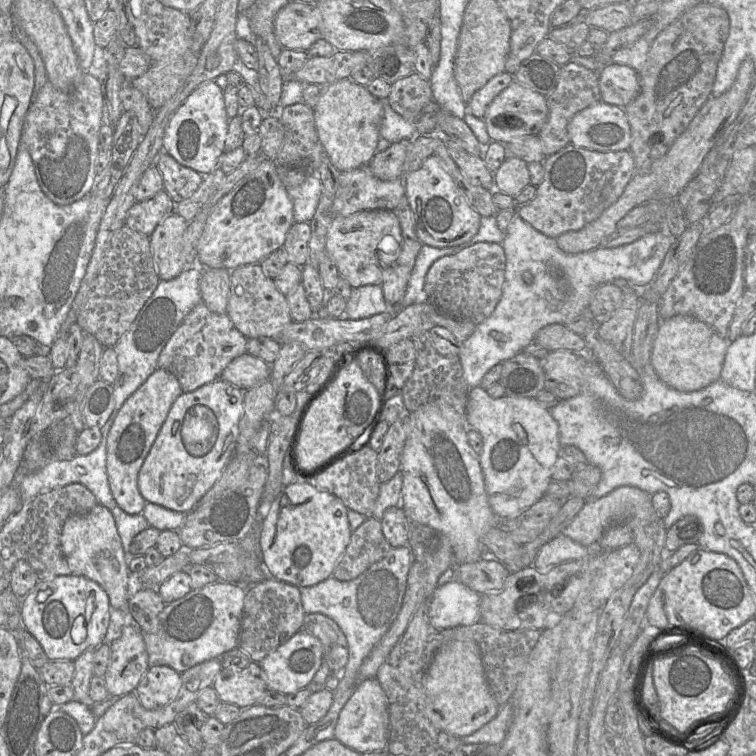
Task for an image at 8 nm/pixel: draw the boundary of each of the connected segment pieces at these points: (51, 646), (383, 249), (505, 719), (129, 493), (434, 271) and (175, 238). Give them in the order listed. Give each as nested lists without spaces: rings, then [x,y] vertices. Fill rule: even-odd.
[[[61,575],[51,580],[38,581],[35,587],[21,599],[21,616],[25,628],[36,638],[44,649],[49,660],[74,661],[88,649],[95,649],[104,643],[110,620],[110,602],[106,591],[95,581],[82,575]],[[83,617],[87,636],[80,644],[75,644],[71,638],[71,630],[75,618]]]
[[[364,210],[349,216],[335,216],[329,228],[325,252],[352,288],[382,285],[385,270],[391,268],[402,250],[399,220],[391,210]]]
[[[511,704],[500,708],[499,713],[476,732],[465,736],[463,744],[502,744],[513,718]]]
[[[157,368],[125,401],[107,436],[106,469],[111,493],[117,505],[126,513],[140,514],[146,504],[138,489],[138,474],[174,401],[182,389],[170,372]]]
[[[479,242],[460,252],[439,258],[429,269],[423,297],[442,314],[479,325],[495,310],[503,292],[505,281],[506,255],[500,243]]]
[[[178,214],[166,216],[150,238],[151,252],[161,281],[172,280],[183,270],[183,241],[187,221]]]

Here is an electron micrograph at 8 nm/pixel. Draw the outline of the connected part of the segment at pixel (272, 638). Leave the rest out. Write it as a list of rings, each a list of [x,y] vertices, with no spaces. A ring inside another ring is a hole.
[[[269,577],[247,588],[241,616],[238,647],[260,663],[267,655],[286,643],[303,628],[306,613],[301,602],[300,588]]]

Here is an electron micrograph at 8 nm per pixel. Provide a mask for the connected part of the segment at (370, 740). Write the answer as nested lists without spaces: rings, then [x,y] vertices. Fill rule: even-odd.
[[[377,678],[360,682],[340,711],[334,738],[360,754],[386,751],[389,740],[389,704],[387,696]]]

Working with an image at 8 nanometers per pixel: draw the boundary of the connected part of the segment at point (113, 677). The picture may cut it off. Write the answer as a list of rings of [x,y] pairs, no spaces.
[[[127,623],[119,638],[110,644],[110,664],[103,676],[108,693],[120,697],[134,692],[149,668],[143,633],[135,624]]]

